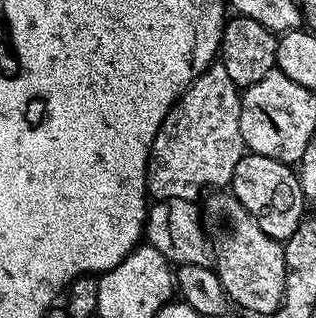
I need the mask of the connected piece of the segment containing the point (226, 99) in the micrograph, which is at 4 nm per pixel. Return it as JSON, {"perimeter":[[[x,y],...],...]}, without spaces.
{"perimeter":[[[219,60],[186,87],[162,120],[158,136],[154,136],[148,157],[148,192],[153,199],[196,200],[213,188],[224,188],[231,183],[234,168],[238,168],[238,160],[246,153],[240,127],[240,95]]]}

